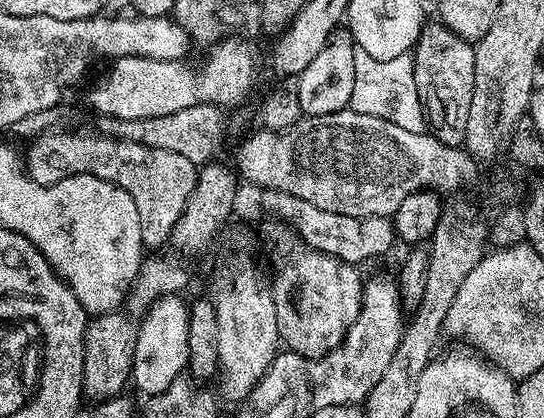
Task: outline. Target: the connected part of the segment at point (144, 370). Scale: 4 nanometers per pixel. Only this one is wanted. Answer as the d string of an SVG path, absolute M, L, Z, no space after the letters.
M181 296L161 297L156 304L146 310L138 326L136 339L136 355L132 374L133 388L140 389L144 395L153 395L164 391L172 383L172 379L183 376L190 360L188 351L188 325L190 310Z

